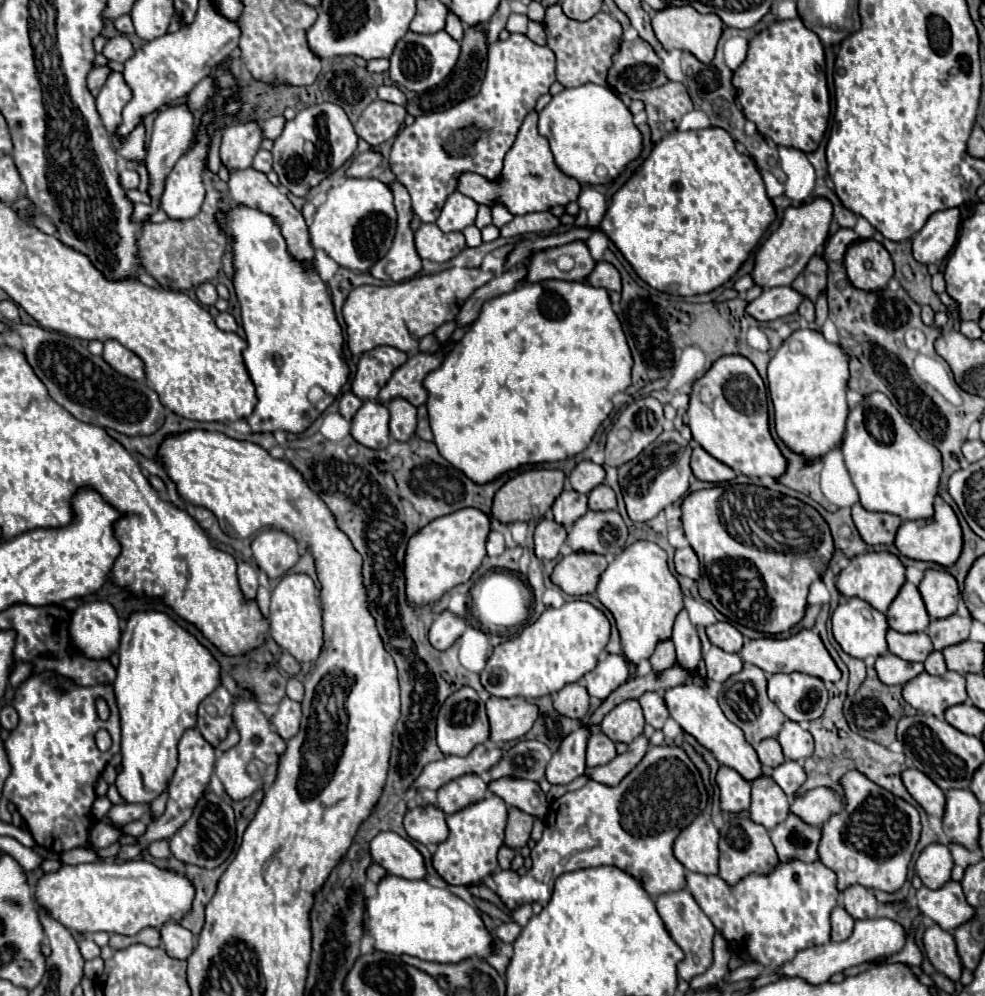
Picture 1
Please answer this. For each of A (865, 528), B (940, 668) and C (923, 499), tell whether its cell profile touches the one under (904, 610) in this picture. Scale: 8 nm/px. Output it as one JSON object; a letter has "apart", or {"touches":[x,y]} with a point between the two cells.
{"A":"apart","B":"apart","C":"apart"}

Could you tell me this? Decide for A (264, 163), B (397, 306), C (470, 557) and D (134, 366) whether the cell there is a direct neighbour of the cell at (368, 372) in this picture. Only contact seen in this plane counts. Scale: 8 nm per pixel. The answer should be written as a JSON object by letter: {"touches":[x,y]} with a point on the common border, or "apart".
{"A":"apart","B":{"touches":[385,345]},"C":"apart","D":"apart"}

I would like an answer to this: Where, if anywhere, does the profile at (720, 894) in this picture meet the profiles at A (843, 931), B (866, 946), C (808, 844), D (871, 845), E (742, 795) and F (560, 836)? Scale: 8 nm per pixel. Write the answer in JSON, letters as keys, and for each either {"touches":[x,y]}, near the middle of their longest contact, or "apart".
{"A":{"touches":[829,921]},"B":{"touches":[803,949]},"C":{"touches":[799,861]},"D":{"touches":[833,873]},"E":"apart","F":{"touches":[685,878]}}

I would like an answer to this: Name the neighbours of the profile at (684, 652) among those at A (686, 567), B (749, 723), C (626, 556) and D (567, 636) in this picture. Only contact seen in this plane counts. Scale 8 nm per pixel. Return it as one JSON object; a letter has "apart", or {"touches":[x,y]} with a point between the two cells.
{"A":"apart","B":"apart","C":{"touches":[674,621]},"D":"apart"}

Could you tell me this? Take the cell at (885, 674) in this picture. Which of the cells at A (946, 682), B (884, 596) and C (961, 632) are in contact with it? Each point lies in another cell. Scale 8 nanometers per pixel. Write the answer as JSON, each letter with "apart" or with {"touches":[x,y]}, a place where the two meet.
{"A":{"touches":[913,678]},"B":"apart","C":"apart"}

